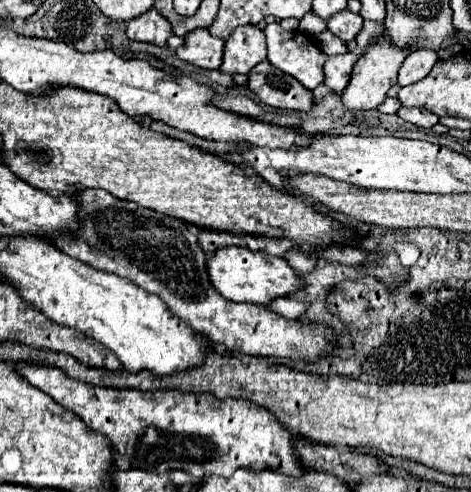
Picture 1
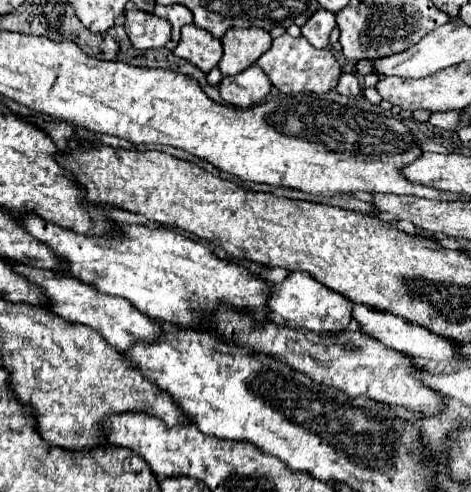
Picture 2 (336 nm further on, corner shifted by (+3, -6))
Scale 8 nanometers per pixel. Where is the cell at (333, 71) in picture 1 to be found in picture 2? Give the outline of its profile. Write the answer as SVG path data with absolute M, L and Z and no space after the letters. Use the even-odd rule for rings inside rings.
M343 72L341 78L339 78L339 84L337 84L337 92L343 94L343 96L359 96L361 94L359 80L353 74Z

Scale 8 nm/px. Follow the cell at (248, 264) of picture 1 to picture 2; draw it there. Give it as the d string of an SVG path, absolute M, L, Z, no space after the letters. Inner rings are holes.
M299 270L289 272L283 282L267 284L267 286L269 286L269 298L267 298L269 312L279 320L285 320L293 328L303 328L311 332L337 332L343 330L351 320L353 302L325 288L307 272L299 272Z

